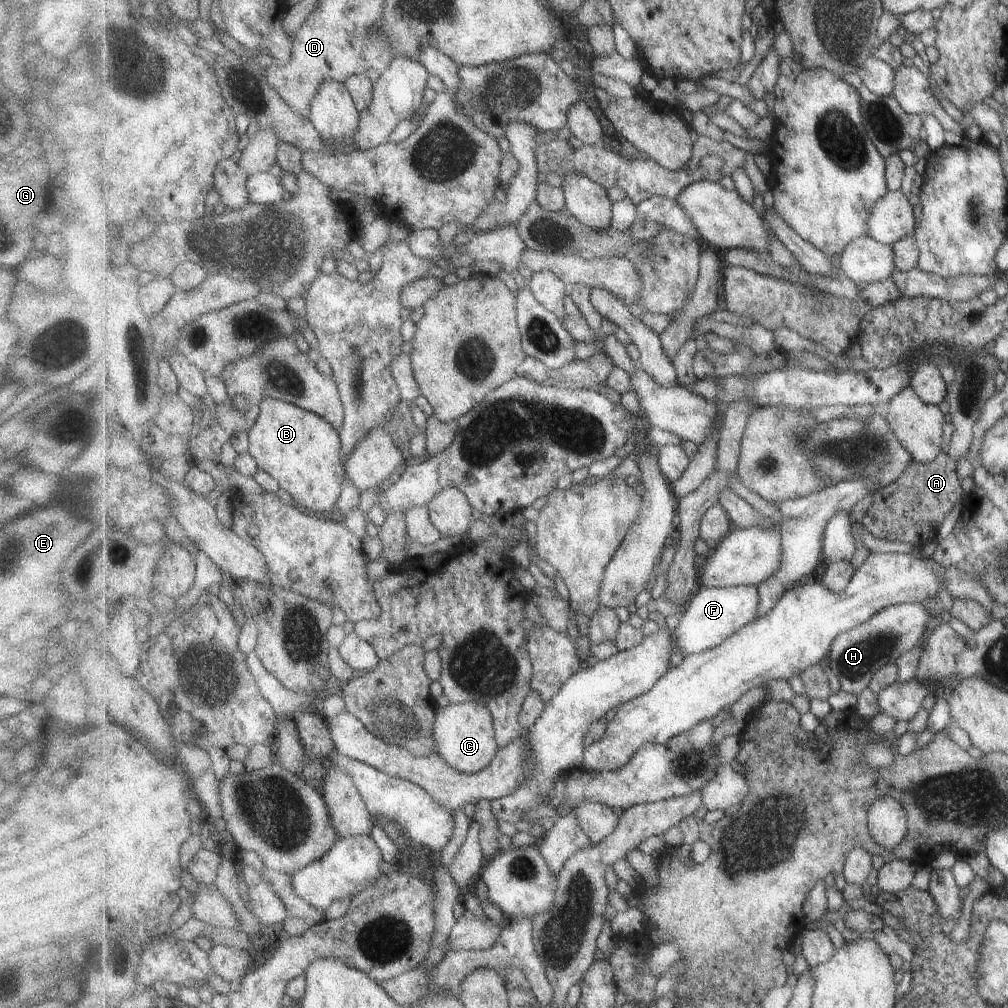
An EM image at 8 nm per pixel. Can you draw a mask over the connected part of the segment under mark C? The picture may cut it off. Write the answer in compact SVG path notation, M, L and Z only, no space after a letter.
M477 701L450 702L448 706L438 709L434 720L434 736L438 748L437 754L459 772L479 772L487 767L500 752L492 712L483 703Z

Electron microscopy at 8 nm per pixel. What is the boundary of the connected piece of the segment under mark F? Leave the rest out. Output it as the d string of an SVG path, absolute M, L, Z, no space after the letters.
M758 586L699 587L685 606L682 617L672 630L676 636L677 650L684 656L700 653L719 646L758 616L760 594Z

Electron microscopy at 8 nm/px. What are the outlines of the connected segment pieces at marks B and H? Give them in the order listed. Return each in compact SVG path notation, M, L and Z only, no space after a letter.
M265 397L260 404L260 414L255 416L255 424L249 430L249 452L258 462L258 468L266 470L274 479L279 481L293 499L293 503L308 512L329 516L329 510L340 500L342 487L348 476L348 469L342 457L343 444L338 430L325 417L311 412L303 407Z
M903 603L884 608L863 624L840 634L828 652L825 664L837 672L844 691L861 694L876 672L895 662L922 640L932 616L932 611L922 603Z

